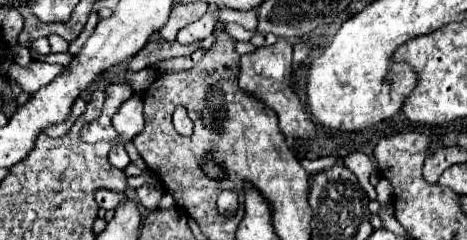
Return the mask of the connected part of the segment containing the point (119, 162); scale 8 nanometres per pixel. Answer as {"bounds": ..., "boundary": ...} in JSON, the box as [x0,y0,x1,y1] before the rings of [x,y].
{"bounds":[109,144,131,170],"boundary":[[[117,144],[117,146],[111,148],[111,152],[109,152],[109,164],[111,164],[111,166],[123,170],[129,162],[131,162],[131,160],[129,160],[129,156],[127,156],[127,152],[125,152],[125,148],[123,148],[121,144]]]}

